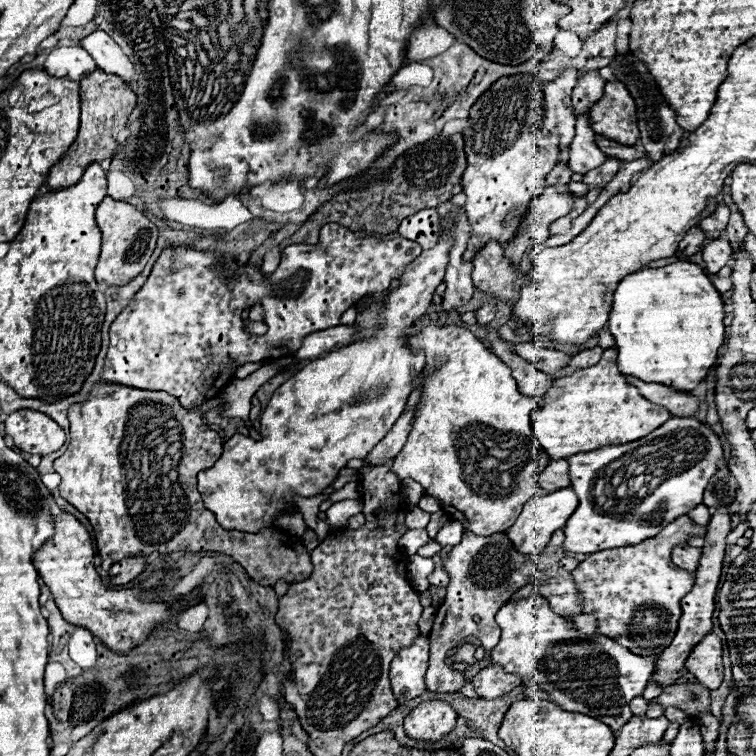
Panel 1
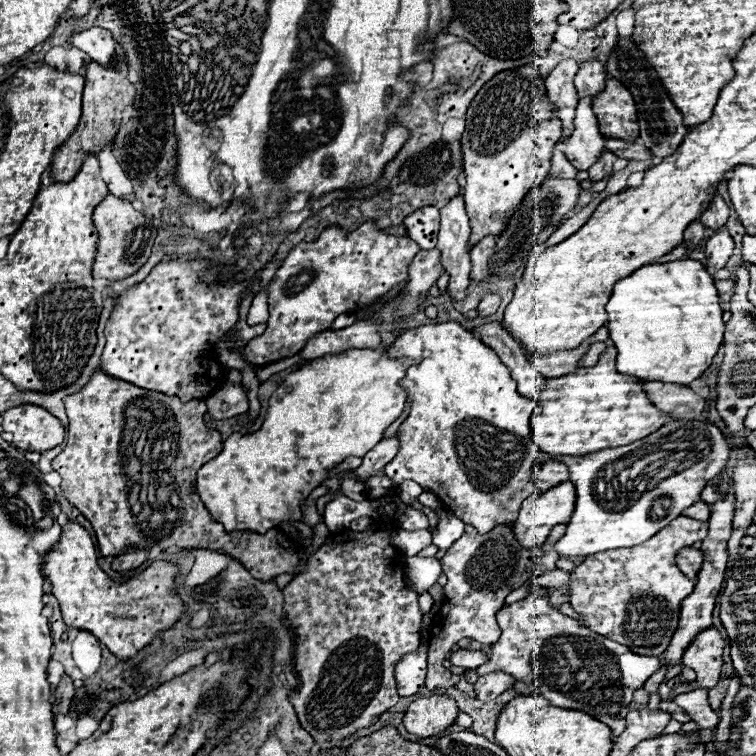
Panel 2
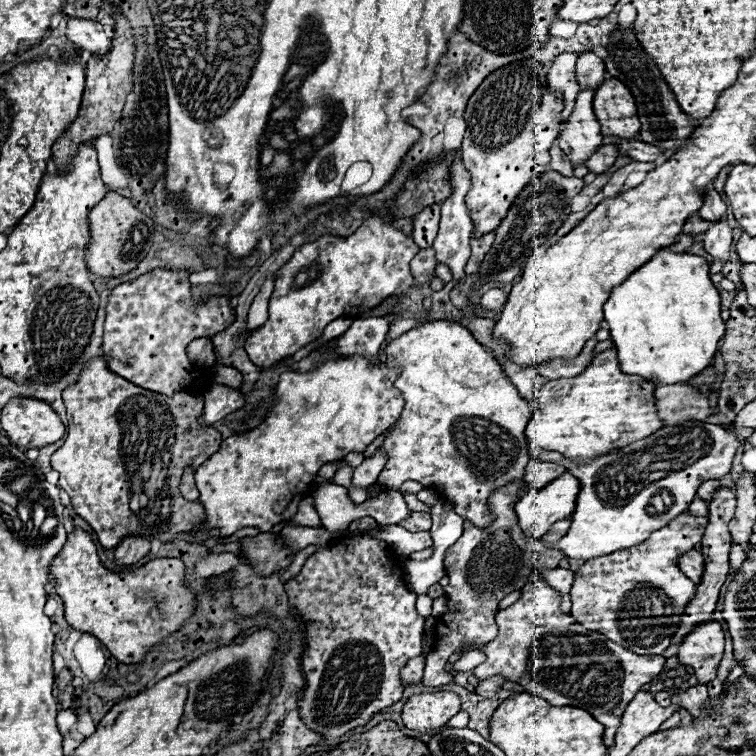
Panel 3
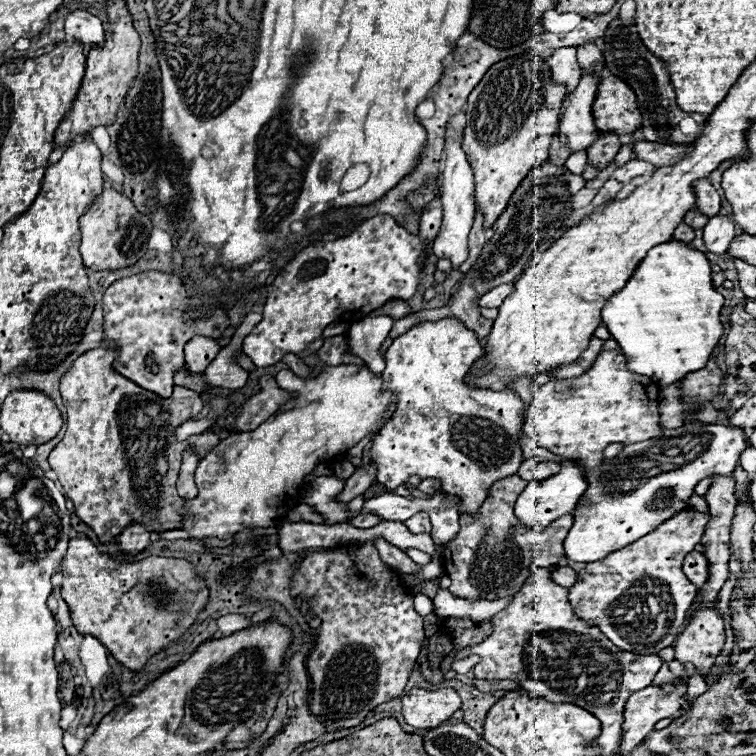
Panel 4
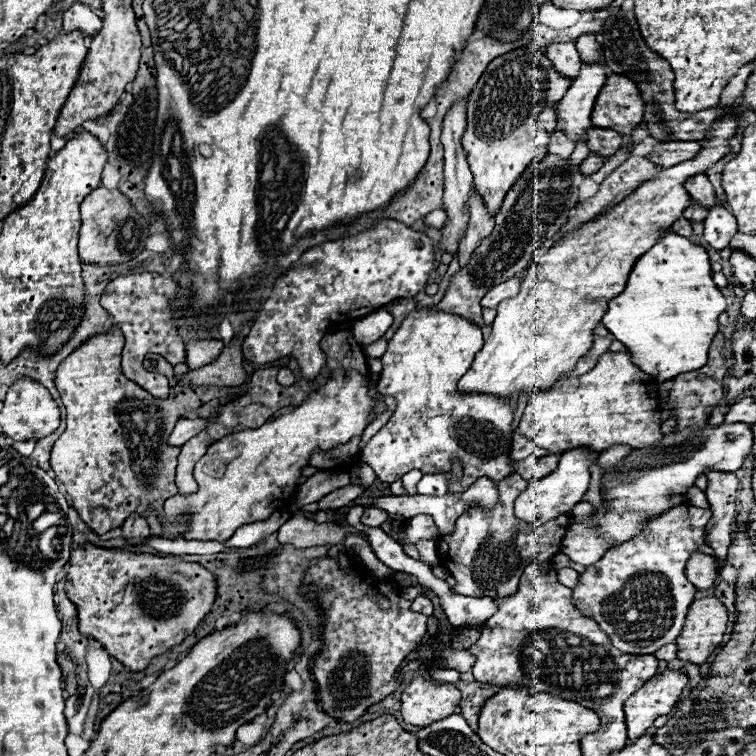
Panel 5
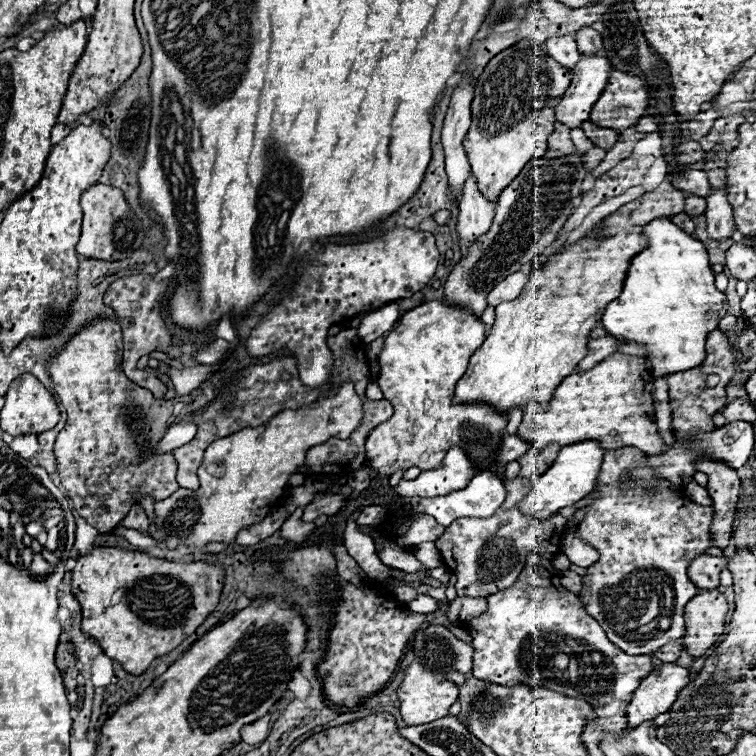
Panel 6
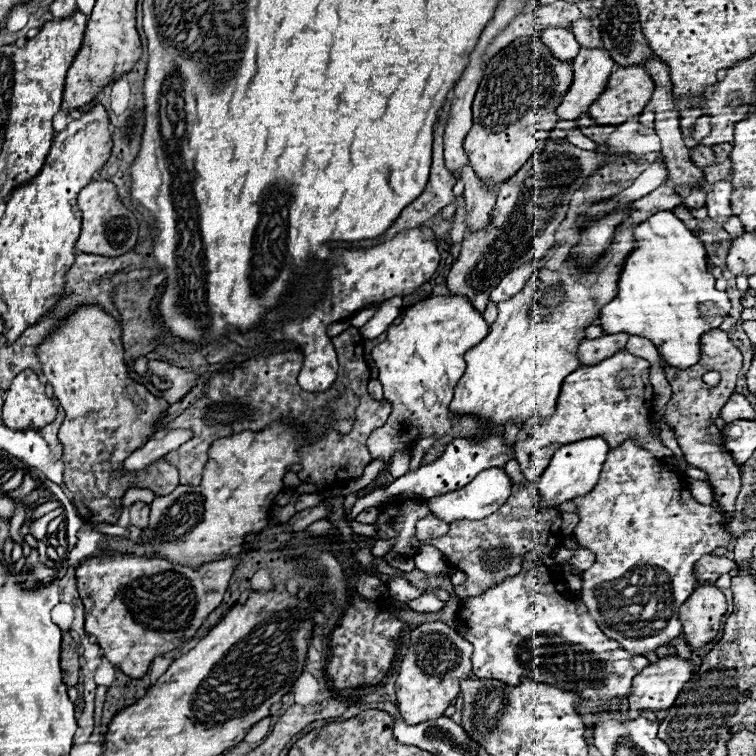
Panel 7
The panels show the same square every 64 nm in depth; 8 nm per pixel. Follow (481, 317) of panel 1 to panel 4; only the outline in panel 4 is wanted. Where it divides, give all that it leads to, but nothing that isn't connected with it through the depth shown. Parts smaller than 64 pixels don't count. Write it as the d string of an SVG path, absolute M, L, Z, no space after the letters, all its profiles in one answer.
M514 282L512 284L500 284L496 288L492 288L490 292L486 292L482 298L480 298L480 308L498 308L506 296L512 294L512 288L514 288Z

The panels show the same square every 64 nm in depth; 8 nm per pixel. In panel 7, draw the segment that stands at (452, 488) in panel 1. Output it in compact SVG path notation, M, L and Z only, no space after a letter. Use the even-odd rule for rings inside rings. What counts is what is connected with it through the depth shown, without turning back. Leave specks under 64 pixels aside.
M432 296L402 310L400 318L388 328L386 340L372 350L372 358L378 366L378 380L384 386L384 400L392 404L388 422L376 428L368 438L368 450L374 460L382 458L388 464L396 450L412 450L416 440L430 434L436 434L438 440L424 454L424 462L436 460L444 444L454 438L490 436L488 430L480 428L474 416L450 416L448 410L454 386L466 370L464 354L488 334L488 328L484 316L468 304L464 296ZM424 388L436 392L436 402L430 408L422 402Z

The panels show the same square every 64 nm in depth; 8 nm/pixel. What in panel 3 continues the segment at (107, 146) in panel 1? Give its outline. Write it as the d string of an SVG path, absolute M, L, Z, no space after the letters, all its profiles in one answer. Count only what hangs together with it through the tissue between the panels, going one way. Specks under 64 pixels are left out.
M114 12L114 38L110 44L108 54L104 56L96 56L92 54L88 58L86 64L86 88L82 94L82 104L78 110L76 120L68 126L68 130L56 140L56 144L52 146L52 154L56 158L56 168L58 170L66 170L68 168L68 160L72 154L76 154L76 144L86 144L90 140L94 140L100 134L108 134L112 132L112 128L116 126L116 122L120 120L124 102L126 102L126 94L132 92L132 68L134 68L134 32L128 24L128 20L124 18L122 12Z

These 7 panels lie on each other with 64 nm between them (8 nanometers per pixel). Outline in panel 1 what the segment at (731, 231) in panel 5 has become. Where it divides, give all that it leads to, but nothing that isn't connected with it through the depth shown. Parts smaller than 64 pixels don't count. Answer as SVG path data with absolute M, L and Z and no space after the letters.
M714 238L708 246L704 246L702 250L704 254L704 262L706 262L706 270L708 274L716 274L720 268L724 268L732 256L732 246L726 238Z

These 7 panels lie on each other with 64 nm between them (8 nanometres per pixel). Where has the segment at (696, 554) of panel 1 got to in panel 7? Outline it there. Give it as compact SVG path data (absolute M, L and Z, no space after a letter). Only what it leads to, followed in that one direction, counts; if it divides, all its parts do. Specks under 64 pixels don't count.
M704 556L698 564L696 564L696 578L700 584L708 582L708 584L714 584L722 574L730 572L736 568L736 562L732 558L726 558L726 556Z

